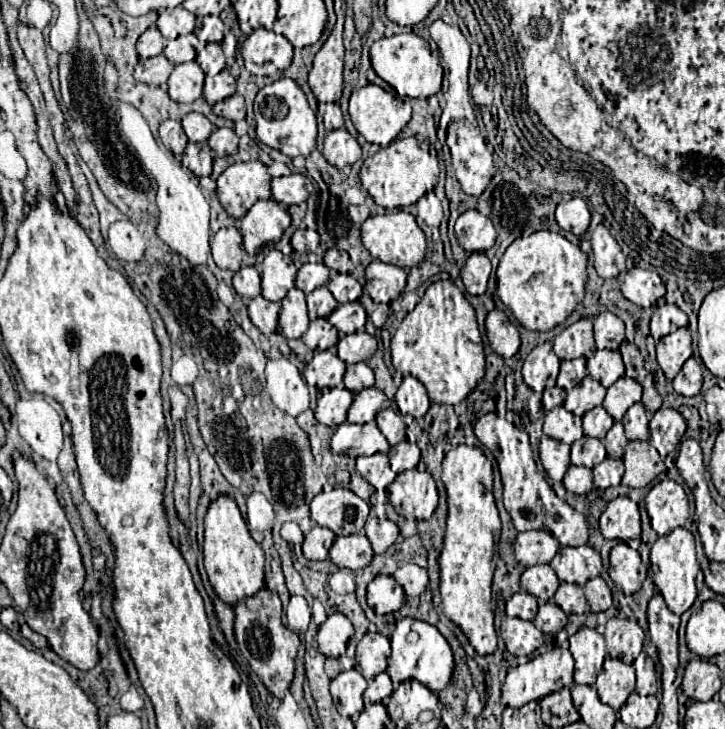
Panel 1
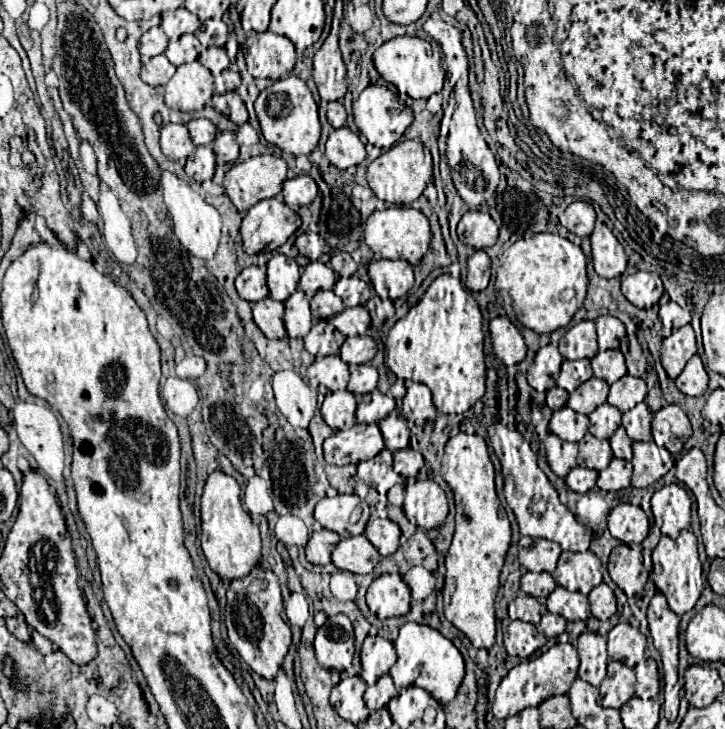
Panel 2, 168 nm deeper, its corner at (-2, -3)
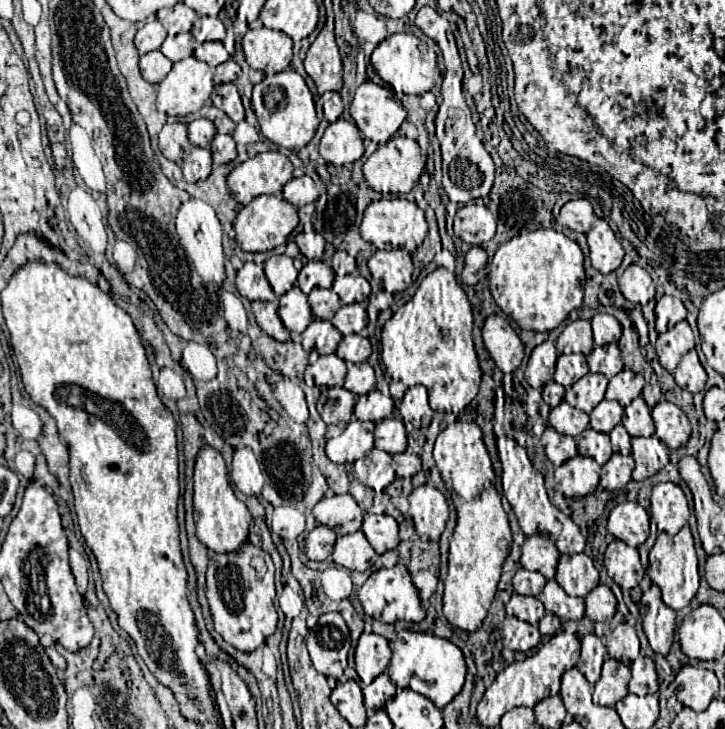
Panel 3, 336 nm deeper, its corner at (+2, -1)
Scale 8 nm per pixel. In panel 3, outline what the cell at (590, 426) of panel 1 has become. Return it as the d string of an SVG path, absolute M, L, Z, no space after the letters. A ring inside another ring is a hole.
M602 400L592 412L590 412L590 428L596 432L608 434L618 422L620 422L620 404L612 400Z

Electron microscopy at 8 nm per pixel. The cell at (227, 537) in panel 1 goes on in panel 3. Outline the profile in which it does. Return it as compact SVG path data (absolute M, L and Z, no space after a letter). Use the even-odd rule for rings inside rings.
M210 446L200 450L194 466L194 522L198 540L214 554L238 552L248 540L252 514L232 492L222 454Z

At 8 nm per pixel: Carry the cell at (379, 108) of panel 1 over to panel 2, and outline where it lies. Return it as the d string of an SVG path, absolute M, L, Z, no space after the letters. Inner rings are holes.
M370 84L368 88L364 88L364 92L354 100L352 104L354 108L354 122L360 130L360 134L366 136L366 140L374 146L378 146L382 152L386 152L392 144L396 144L396 140L404 134L404 130L412 124L412 108L408 108L398 94L390 92L386 86L378 86L378 84Z

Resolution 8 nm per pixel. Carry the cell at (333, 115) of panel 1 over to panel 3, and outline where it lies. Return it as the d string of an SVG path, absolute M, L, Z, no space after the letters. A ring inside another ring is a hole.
M326 92L322 96L322 104L324 104L324 116L328 122L336 122L340 118L340 114L344 112L344 106L342 106L338 92Z

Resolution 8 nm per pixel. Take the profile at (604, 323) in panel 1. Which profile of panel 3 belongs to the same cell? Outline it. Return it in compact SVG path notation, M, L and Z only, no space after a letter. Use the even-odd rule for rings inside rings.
M596 314L590 322L592 322L595 345L604 346L618 342L618 338L622 334L622 326L620 326L620 322L614 316L610 316L610 314Z

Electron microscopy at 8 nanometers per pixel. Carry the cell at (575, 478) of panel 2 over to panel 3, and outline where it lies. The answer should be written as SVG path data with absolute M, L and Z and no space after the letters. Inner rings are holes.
M576 456L554 470L558 490L566 498L588 496L596 490L600 480L600 466L586 456Z

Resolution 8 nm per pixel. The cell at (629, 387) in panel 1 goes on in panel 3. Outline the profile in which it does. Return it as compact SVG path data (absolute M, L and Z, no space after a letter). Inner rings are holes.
M622 370L614 378L610 378L606 398L616 400L622 406L628 406L636 396L640 396L644 388L644 378L640 374L634 374L632 370Z

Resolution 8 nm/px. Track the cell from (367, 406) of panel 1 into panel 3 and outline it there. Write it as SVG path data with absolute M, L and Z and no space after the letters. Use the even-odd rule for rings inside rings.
M376 388L370 390L370 394L364 394L362 398L358 398L354 406L354 416L358 420L370 420L370 422L384 420L392 416L392 412L394 412L394 400L384 396Z

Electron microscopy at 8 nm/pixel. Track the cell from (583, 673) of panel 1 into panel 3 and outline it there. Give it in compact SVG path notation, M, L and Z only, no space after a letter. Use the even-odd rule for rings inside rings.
M586 634L580 642L582 642L582 652L578 670L586 676L590 684L594 684L600 678L600 670L607 657L606 646L596 634Z

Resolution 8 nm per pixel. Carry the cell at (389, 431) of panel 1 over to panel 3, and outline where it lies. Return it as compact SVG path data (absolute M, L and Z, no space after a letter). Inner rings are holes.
M384 418L376 422L374 447L386 450L388 454L400 454L406 450L406 430L400 418Z

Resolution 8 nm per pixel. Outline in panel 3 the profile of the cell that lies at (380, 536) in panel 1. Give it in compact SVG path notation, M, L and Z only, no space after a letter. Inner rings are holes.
M366 514L364 524L362 524L362 532L366 534L366 538L372 544L372 548L376 550L376 554L384 554L384 552L392 550L394 546L398 546L398 542L400 542L398 524L388 514L380 514L380 516Z

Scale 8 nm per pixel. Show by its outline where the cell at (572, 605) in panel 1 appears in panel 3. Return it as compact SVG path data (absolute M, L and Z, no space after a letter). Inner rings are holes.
M556 580L546 582L544 590L540 592L540 602L544 604L546 612L556 614L558 618L564 620L580 620L584 618L584 598L574 598L568 596Z

